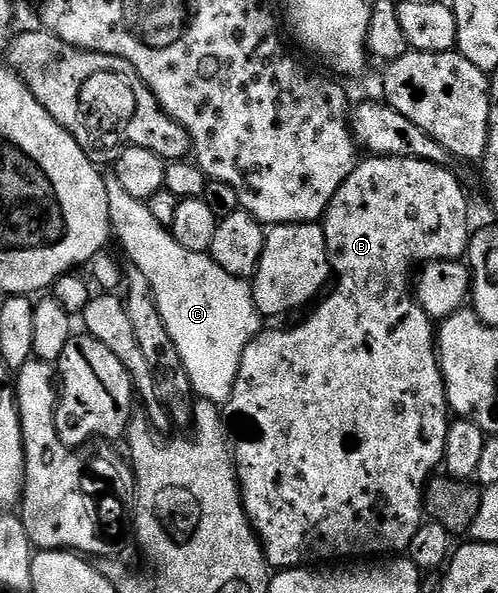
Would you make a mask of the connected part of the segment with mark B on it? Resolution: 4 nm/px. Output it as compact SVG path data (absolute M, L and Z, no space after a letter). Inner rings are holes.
M373 155L368 159L370 161L362 160L353 174L339 187L339 191L335 191L329 210L323 218L329 263L335 274L333 294L329 298L326 296L302 325L297 325L294 329L266 328L257 334L255 340L243 351L233 394L223 406L223 424L231 442L237 481L241 484L241 502L249 516L250 525L261 540L265 562L273 571L305 567L310 563L317 563L313 561L329 561L332 557L365 559L370 555L404 554L411 539L415 539L415 531L419 531L423 524L425 486L434 476L433 468L436 465L438 468L445 460L445 444L451 420L449 400L445 394L445 377L441 373L435 344L435 325L423 311L423 307L419 307L416 296L411 292L411 274L415 267L426 261L456 261L468 254L471 236L469 201L465 198L464 187L445 165L424 161L421 157Z

